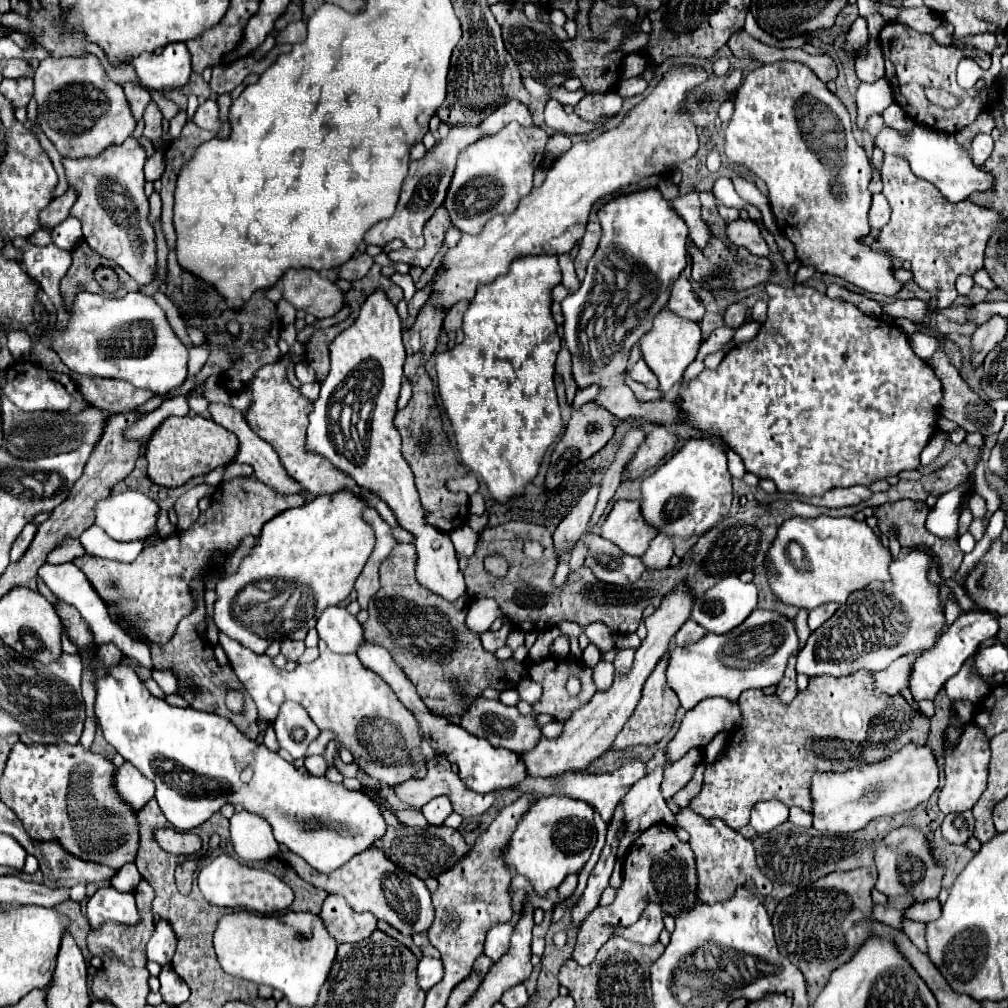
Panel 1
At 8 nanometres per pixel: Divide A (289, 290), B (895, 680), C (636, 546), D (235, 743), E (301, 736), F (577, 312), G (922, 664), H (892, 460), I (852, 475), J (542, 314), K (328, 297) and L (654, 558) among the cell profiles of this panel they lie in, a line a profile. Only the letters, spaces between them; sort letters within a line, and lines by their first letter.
A K
B
C
D
E
F
G
H I
J
L

